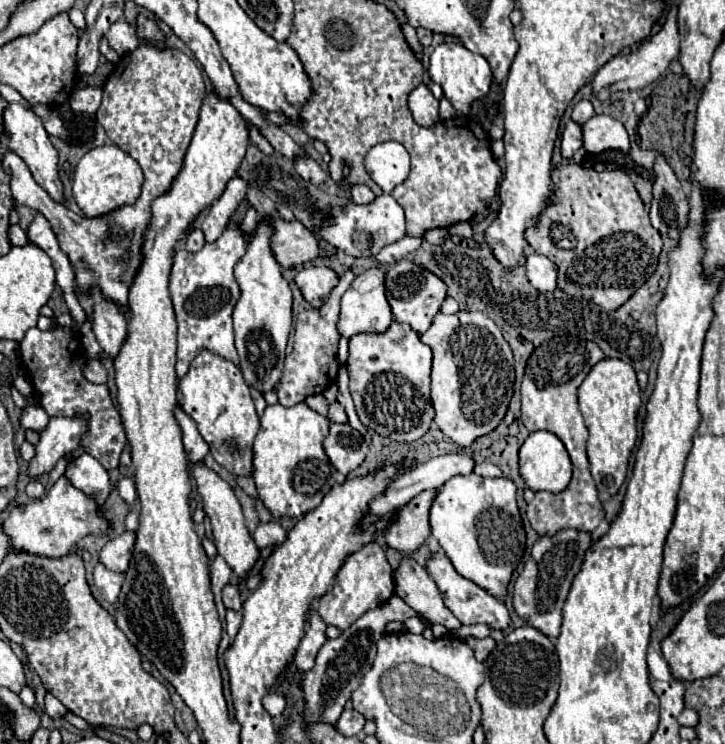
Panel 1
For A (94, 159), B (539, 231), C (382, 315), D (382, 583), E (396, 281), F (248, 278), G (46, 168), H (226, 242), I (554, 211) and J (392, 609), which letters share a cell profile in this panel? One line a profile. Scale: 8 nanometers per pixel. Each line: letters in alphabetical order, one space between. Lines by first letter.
A
B I
C
D
E
F
G
H
J

